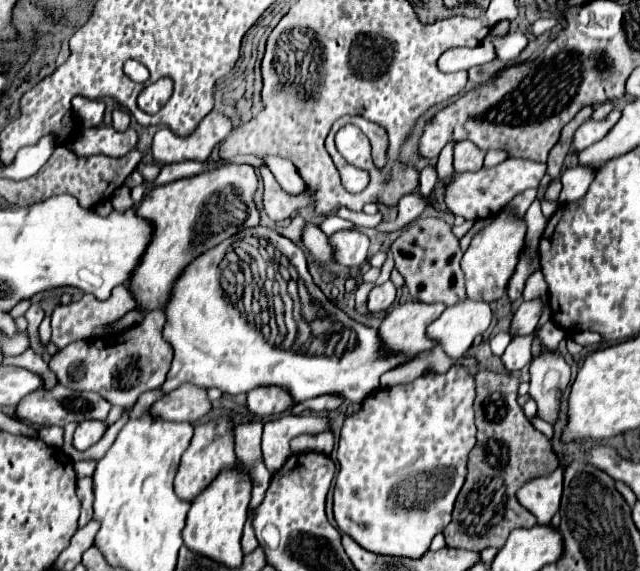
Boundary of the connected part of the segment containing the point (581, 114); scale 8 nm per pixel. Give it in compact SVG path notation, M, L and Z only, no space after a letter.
M585 106L585 108L581 108L579 112L577 112L577 116L563 128L563 132L561 132L561 138L559 138L559 142L551 148L551 152L549 152L549 158L547 158L547 174L551 176L551 180L555 180L555 178L559 178L559 174L561 174L561 168L563 168L563 160L565 160L565 156L567 156L567 152L571 150L571 142L573 142L573 134L575 134L575 130L585 122L585 120L589 120L589 116L591 116L591 112L593 112L593 106Z

